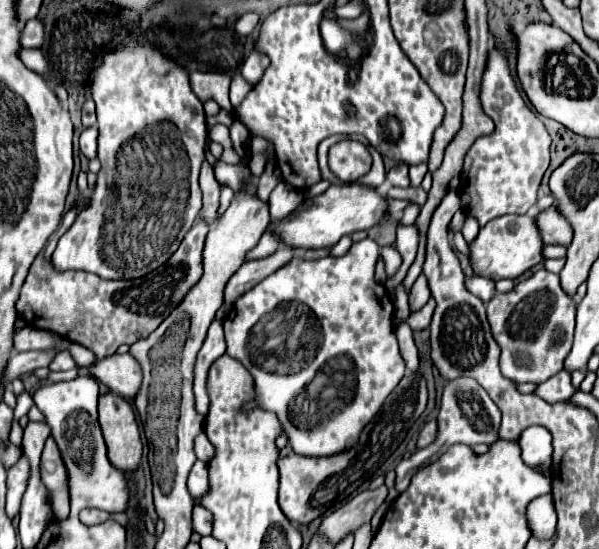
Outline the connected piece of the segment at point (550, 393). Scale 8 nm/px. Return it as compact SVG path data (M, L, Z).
M567 370L557 372L555 376L551 376L549 380L545 380L545 382L535 390L535 394L541 396L543 400L547 400L547 402L565 402L565 400L569 400L575 392L577 392L577 388L573 388L571 374L569 374Z

